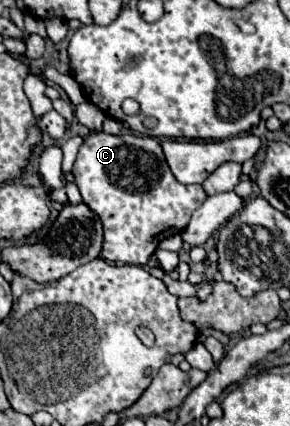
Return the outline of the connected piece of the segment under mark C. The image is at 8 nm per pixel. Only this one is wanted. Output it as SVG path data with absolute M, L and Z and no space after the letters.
M90 133L80 145L78 157L72 167L74 183L82 193L82 203L90 207L90 211L104 225L104 243L102 257L112 263L130 263L130 265L146 265L150 255L156 251L158 243L170 235L180 233L190 215L204 203L206 193L202 185L182 185L172 175L162 147L154 137L136 137L136 149L128 145L120 135L110 133Z

